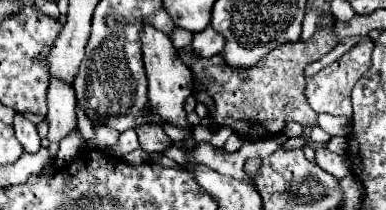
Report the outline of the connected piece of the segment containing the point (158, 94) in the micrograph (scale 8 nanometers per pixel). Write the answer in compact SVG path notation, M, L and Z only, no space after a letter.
M145 27L145 31L141 31L141 41L143 41L143 63L149 77L149 105L153 113L161 115L161 119L165 119L169 125L187 131L187 137L183 139L183 151L191 155L199 145L193 139L193 125L187 121L187 113L183 109L185 99L193 93L191 69L179 59L177 49L171 45L171 39L165 37L165 33L153 27Z

